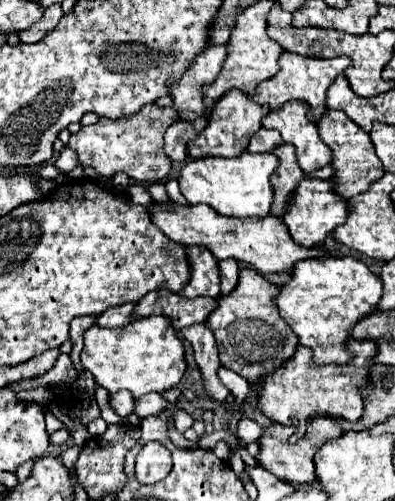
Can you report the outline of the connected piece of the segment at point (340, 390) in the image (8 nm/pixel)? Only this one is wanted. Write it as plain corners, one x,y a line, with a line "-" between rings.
354,341
346,343
346,349
354,355
354,359
346,365
314,365
310,349
298,345
292,359
288,359
274,373
262,377
262,381
250,383
258,395
258,409
272,419
274,423
292,425
302,433
306,429
306,421
316,415
332,415
344,417
346,421
358,421
364,409
364,401
358,393
358,387
368,381
368,369
376,347
372,341

